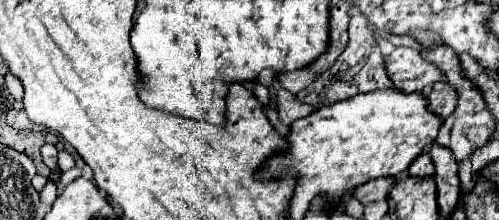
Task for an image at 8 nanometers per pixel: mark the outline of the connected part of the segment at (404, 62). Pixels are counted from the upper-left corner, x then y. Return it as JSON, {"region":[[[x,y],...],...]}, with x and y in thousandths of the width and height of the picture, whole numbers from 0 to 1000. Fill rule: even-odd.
{"region":[[[792,218],[780,255],[772,255],[768,291],[788,391],[812,427],[824,418],[824,400],[848,400],[892,364],[872,291],[844,264],[832,218]]]}

